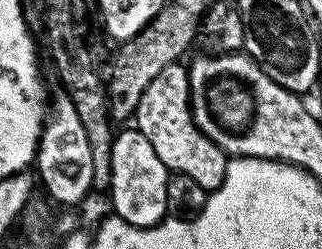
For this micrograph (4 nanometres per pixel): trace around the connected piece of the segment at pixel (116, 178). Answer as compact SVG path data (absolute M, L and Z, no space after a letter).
M137 129L122 132L109 150L110 169L108 186L112 193L113 212L134 217L138 227L153 227L167 214L167 181L170 172L148 139Z

